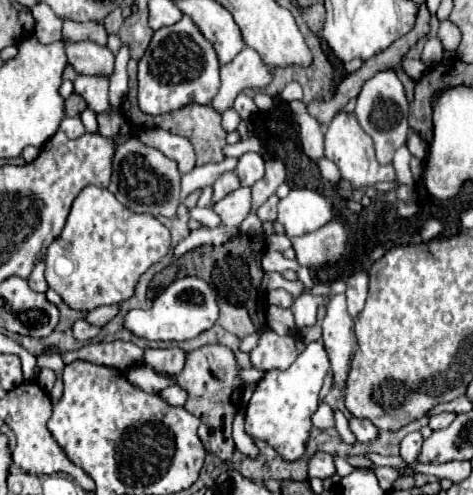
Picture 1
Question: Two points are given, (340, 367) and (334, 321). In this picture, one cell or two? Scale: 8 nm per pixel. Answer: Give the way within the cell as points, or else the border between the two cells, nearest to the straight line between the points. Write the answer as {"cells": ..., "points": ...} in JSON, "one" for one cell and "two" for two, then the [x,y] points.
{"cells":"one","points":[[340,344]]}

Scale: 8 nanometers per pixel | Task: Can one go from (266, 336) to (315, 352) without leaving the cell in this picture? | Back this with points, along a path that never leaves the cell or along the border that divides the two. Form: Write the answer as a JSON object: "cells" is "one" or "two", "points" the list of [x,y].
{"cells":"two","points":[[266,372],[272,371],[273,369],[279,371],[286,371],[295,362],[295,359],[305,350],[306,344]]}

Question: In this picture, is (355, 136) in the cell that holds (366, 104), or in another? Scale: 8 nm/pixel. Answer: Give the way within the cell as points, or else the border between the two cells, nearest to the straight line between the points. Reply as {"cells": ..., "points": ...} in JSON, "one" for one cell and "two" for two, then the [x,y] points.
{"cells":"two","points":[[354,112],[361,127],[373,139],[377,161],[382,164],[392,163]]}

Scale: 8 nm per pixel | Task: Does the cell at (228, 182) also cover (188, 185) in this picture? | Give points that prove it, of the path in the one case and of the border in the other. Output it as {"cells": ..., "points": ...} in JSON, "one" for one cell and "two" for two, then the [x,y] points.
{"cells":"two","points":[[212,186],[215,184],[215,181],[221,175],[223,175],[223,173],[235,170]]}

